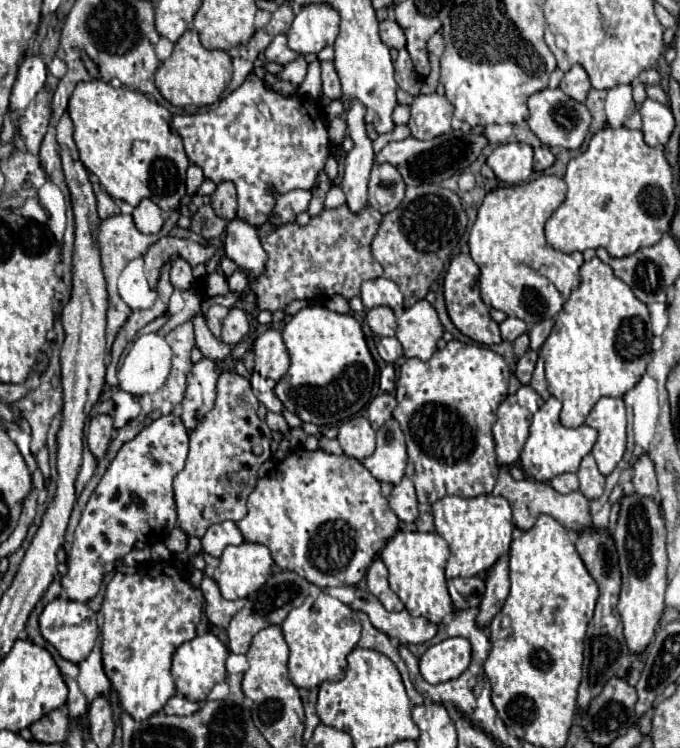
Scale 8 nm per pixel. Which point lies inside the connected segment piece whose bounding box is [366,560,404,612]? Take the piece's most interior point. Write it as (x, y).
(377, 577)

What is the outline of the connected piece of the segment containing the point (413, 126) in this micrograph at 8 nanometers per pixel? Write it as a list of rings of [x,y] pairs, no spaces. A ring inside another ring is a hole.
[[[440,94],[416,96],[412,102],[412,120],[408,128],[414,138],[428,140],[452,130],[452,104]]]

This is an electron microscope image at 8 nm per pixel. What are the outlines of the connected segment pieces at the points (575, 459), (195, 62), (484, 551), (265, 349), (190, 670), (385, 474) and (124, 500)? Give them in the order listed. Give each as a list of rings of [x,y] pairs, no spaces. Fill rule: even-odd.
[[[550,396],[534,414],[532,418],[532,426],[530,426],[530,436],[524,444],[520,462],[522,468],[528,476],[532,476],[534,480],[540,482],[550,482],[552,478],[566,474],[566,472],[576,472],[580,466],[580,460],[592,450],[594,442],[596,442],[596,430],[590,426],[580,426],[580,428],[566,428],[560,424],[558,420],[558,410],[562,408],[562,404]]]
[[[186,30],[174,44],[174,52],[158,66],[156,88],[170,104],[178,108],[186,106],[210,106],[224,92],[232,78],[232,60],[224,50],[206,50],[194,30]]]
[[[482,494],[476,498],[444,496],[432,504],[436,532],[448,542],[450,558],[446,564],[446,578],[468,578],[486,572],[500,556],[508,552],[512,542],[512,512],[504,496]]]
[[[269,327],[264,334],[260,334],[254,341],[254,362],[256,372],[264,378],[280,380],[290,366],[288,350],[282,342],[282,334]]]
[[[206,632],[202,636],[196,636],[194,640],[184,642],[172,658],[172,676],[174,676],[174,682],[176,682],[176,690],[192,702],[204,702],[208,698],[212,686],[216,682],[226,680],[224,662],[228,658],[228,654],[230,654],[230,650],[212,632]]]
[[[394,418],[376,432],[376,450],[372,456],[362,460],[362,464],[378,482],[398,484],[402,480],[408,464],[408,454],[404,434]]]
[[[176,414],[160,416],[118,450],[76,526],[68,554],[68,572],[62,578],[64,598],[88,602],[98,594],[104,574],[112,572],[114,564],[126,556],[136,542],[162,542],[170,530],[176,528],[172,480],[184,468],[186,454],[188,432]]]

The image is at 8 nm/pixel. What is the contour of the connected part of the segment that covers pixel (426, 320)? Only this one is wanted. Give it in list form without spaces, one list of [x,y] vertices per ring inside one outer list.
[[[426,300],[416,302],[398,318],[396,338],[400,340],[406,358],[428,360],[436,352],[436,344],[442,334],[444,328],[440,324],[440,318],[434,306]]]

